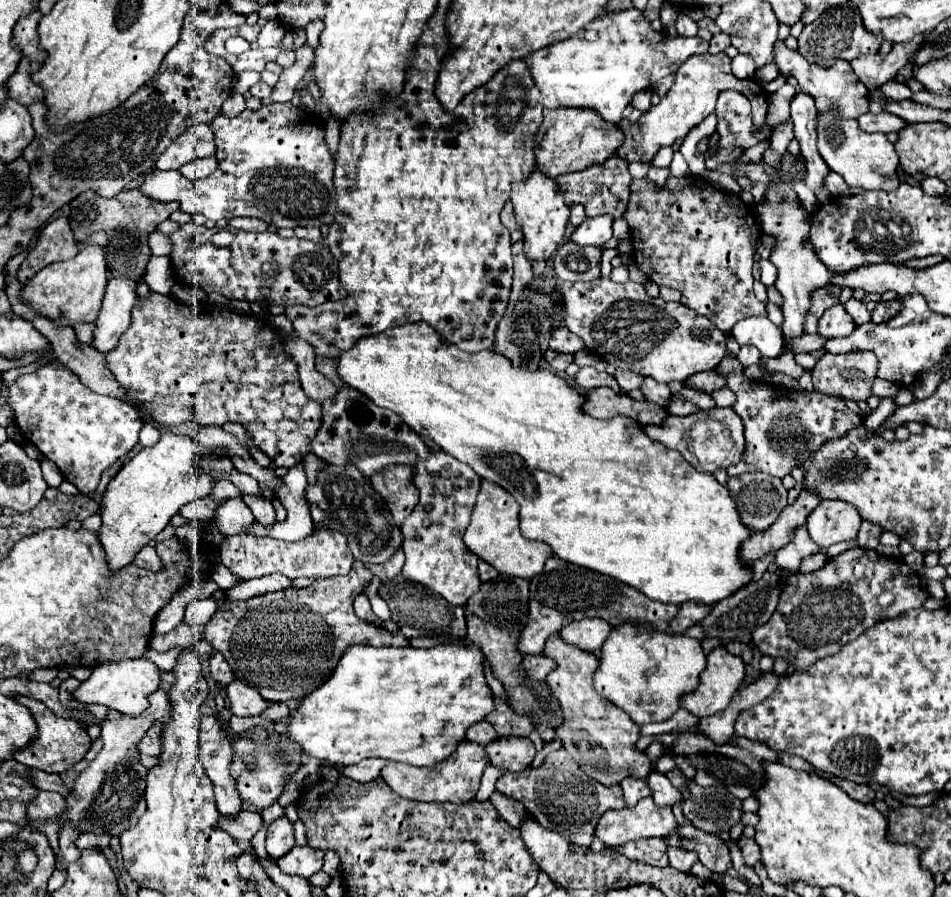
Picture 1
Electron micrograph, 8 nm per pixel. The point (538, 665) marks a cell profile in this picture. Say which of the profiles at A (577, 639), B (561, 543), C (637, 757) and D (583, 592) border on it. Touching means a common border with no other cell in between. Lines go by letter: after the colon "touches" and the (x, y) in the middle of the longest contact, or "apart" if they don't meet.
A: apart
B: apart
C: touches (555, 664)
D: touches (533, 653)

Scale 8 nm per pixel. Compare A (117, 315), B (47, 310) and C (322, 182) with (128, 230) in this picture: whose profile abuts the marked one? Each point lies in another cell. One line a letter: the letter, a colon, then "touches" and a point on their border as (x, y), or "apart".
A: touches (125, 275)
B: touches (106, 262)
C: touches (157, 200)

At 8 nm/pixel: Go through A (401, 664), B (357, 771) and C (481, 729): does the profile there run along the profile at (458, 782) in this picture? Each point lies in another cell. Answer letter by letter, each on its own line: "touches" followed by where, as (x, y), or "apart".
A: touches (426, 766)
B: touches (382, 768)
C: touches (474, 743)

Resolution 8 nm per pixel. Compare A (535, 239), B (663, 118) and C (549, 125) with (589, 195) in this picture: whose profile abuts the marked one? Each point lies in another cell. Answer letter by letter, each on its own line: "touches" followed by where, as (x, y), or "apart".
A: touches (561, 193)
B: touches (621, 158)
C: touches (584, 169)

